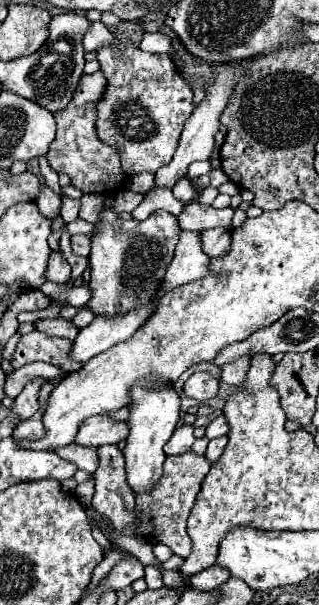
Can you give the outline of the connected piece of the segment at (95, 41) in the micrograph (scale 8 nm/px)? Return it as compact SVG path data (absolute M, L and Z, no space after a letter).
M93 23L91 29L87 31L85 39L83 39L83 47L85 51L97 51L97 47L103 47L103 43L115 43L113 35L109 33L107 27L103 27L103 23Z

